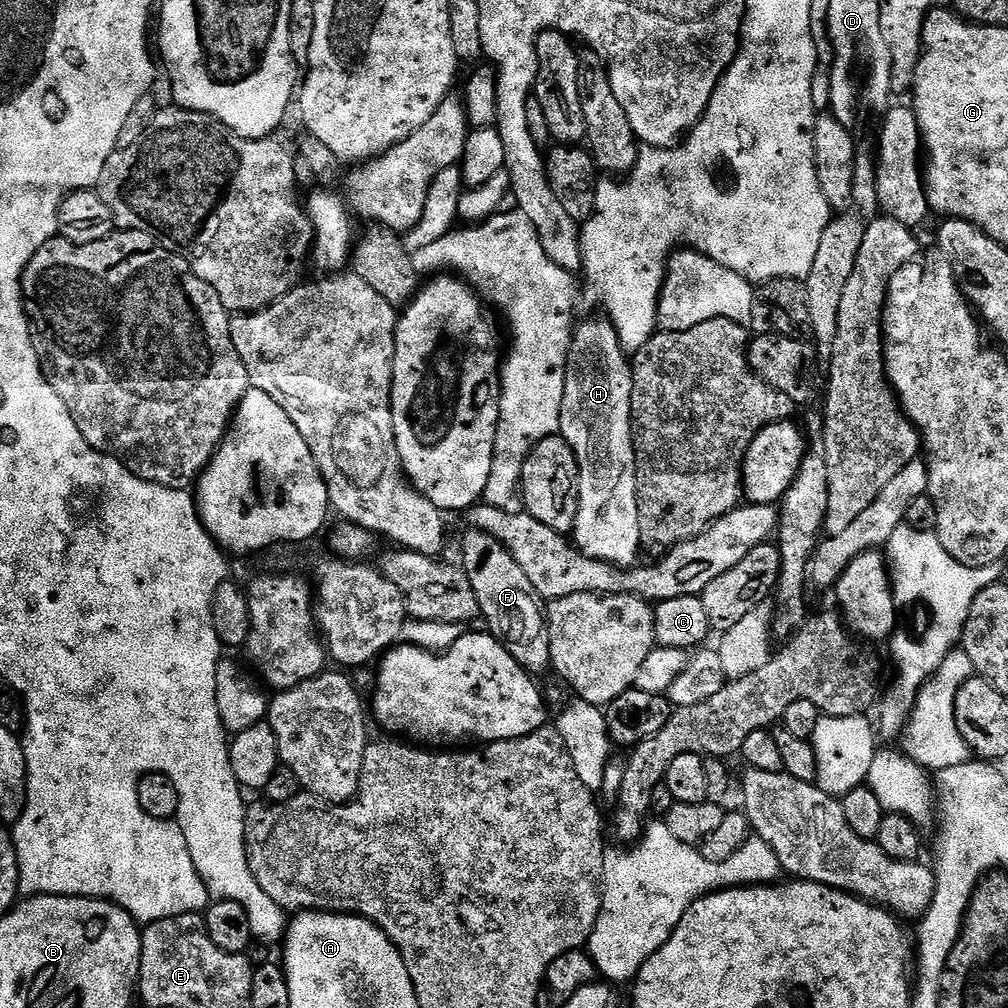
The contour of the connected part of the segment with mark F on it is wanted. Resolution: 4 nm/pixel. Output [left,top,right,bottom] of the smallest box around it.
[461,530,552,674]

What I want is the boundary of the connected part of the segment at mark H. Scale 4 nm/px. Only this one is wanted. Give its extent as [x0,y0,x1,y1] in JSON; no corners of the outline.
[559,320,641,568]

